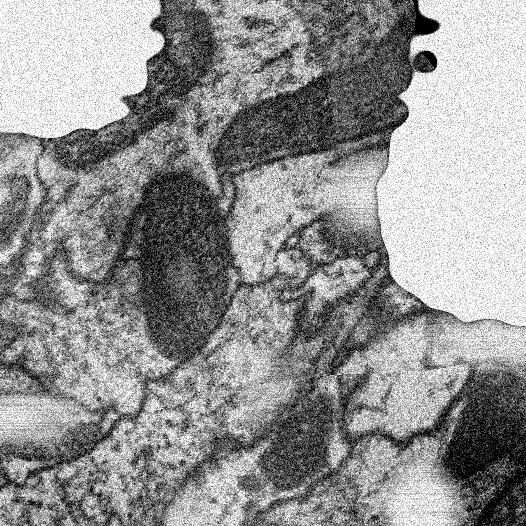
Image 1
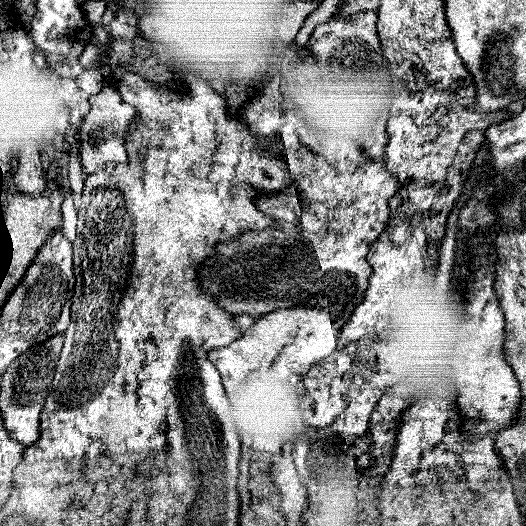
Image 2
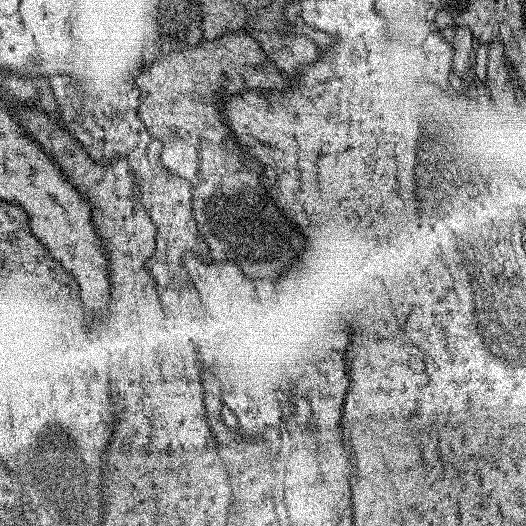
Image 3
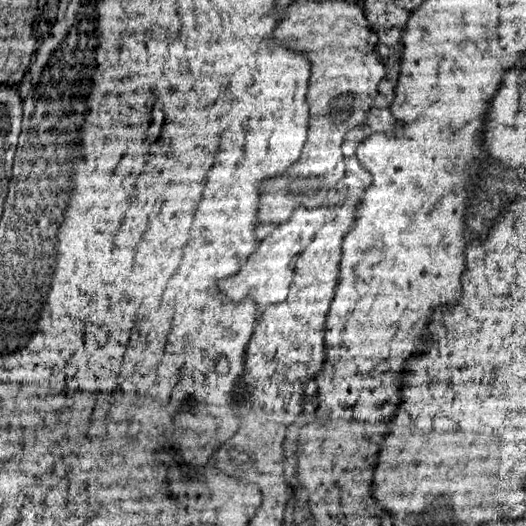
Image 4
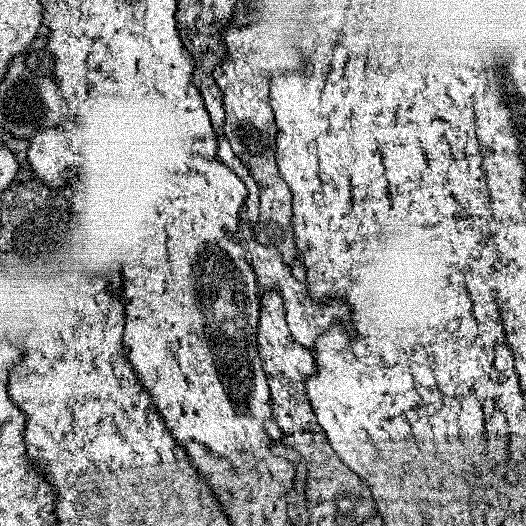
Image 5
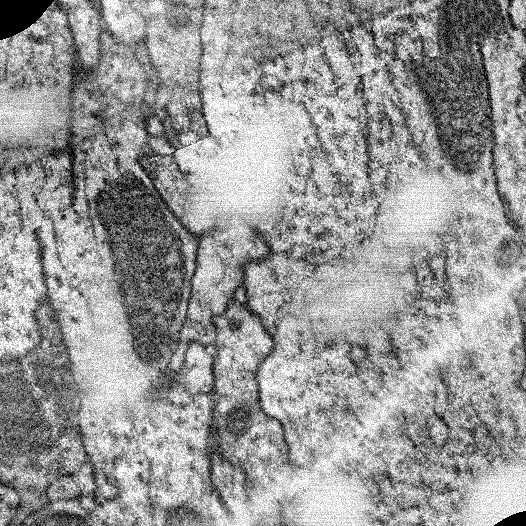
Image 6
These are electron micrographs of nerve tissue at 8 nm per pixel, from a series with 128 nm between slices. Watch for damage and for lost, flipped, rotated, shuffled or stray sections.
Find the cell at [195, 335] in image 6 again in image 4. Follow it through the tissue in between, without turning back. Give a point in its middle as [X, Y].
[267, 273]

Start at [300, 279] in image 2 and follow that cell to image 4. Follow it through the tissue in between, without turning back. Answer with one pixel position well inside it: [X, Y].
[345, 72]

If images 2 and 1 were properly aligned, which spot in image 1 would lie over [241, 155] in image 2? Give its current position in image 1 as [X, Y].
[40, 300]

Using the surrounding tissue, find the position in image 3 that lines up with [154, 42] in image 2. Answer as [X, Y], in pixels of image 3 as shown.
[381, 28]

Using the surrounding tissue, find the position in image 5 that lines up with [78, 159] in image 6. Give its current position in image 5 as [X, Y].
[184, 437]

